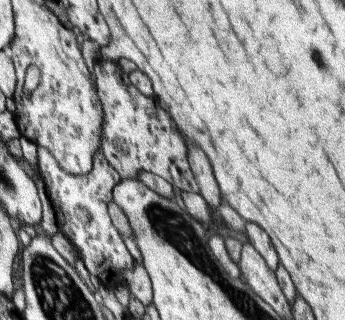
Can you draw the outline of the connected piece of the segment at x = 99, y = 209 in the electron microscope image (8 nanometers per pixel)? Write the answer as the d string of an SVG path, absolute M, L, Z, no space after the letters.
M37 148L37 170L55 210L57 226L63 232L63 236L73 244L85 270L91 276L95 276L99 284L115 288L119 282L123 282L119 270L133 270L135 266L135 260L129 256L125 242L119 236L107 212L107 204L113 200L113 186L121 182L121 176L115 168L111 168L101 150L97 150L97 154L93 156L91 172L75 176L59 168L59 164L53 160L47 148Z

